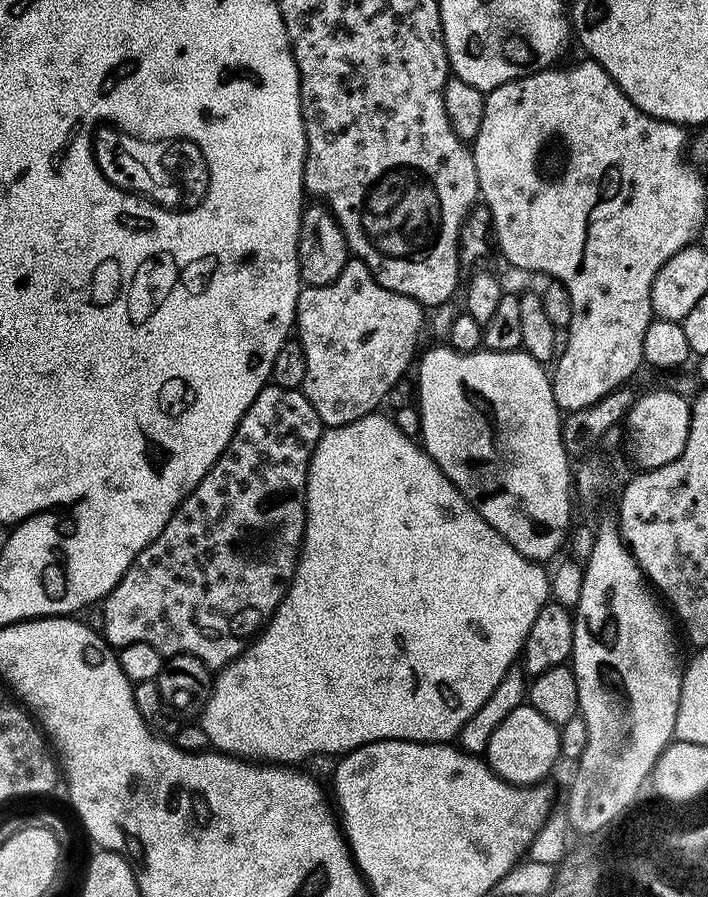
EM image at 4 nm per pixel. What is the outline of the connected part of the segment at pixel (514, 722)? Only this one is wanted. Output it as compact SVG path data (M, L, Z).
M522 706L514 710L514 714L507 716L506 722L502 722L498 730L494 730L486 753L486 763L497 776L521 786L541 783L547 777L544 775L560 759L559 727L542 718L542 714L538 714L538 710L531 706Z

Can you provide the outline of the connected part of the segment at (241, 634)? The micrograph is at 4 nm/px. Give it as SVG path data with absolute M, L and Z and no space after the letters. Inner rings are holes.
M271 382L250 402L246 414L238 422L226 450L210 466L210 470L200 479L198 486L192 489L181 504L174 510L172 517L160 533L144 547L134 558L134 562L122 574L122 578L102 601L105 622L102 635L113 649L119 650L130 646L130 642L146 642L146 646L154 646L161 656L167 658L178 654L190 653L213 670L224 668L234 658L244 653L250 641L268 623L269 618L276 613L276 607L288 592L288 583L296 572L296 561L300 559L300 546L304 542L304 483L308 477L308 459L312 456L312 449L320 440L322 425L314 406L304 397L300 388L286 389Z

